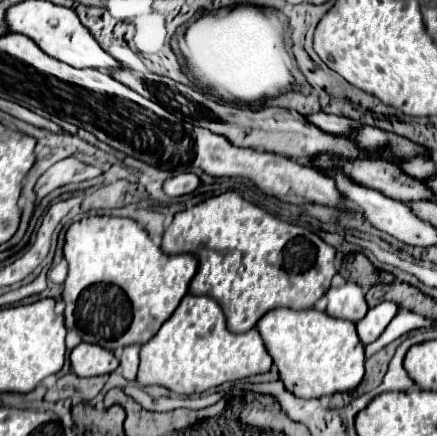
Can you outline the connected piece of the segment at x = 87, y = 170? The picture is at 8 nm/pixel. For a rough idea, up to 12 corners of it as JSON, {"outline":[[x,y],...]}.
{"outline":[[65,158],[45,170],[35,196],[41,200],[55,188],[99,176],[101,170]]}

